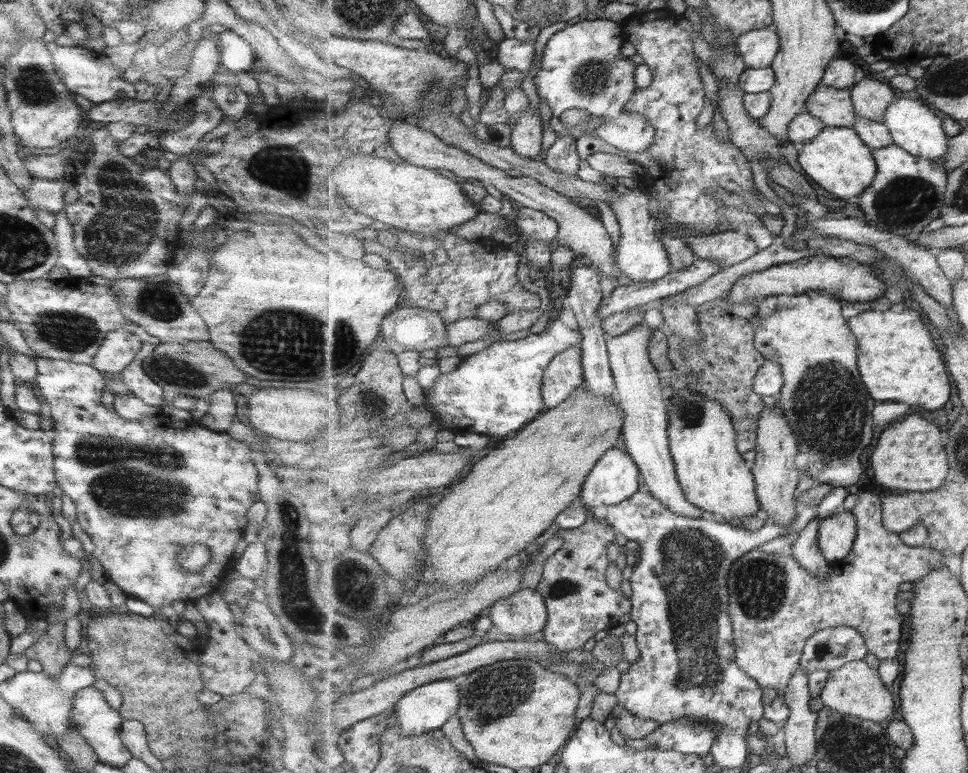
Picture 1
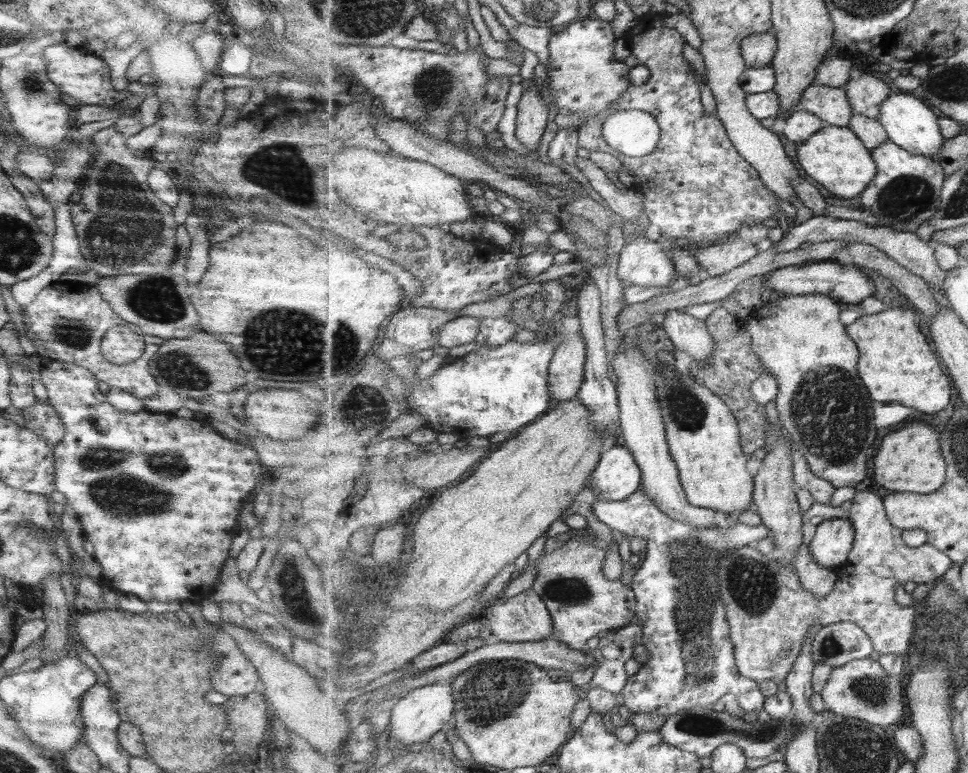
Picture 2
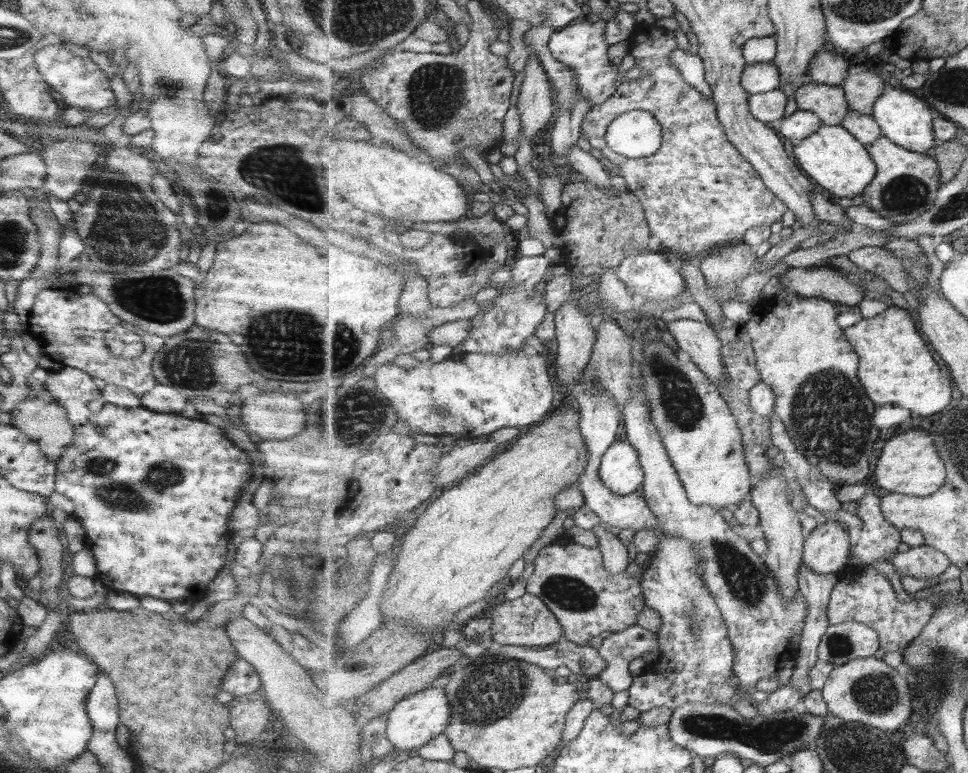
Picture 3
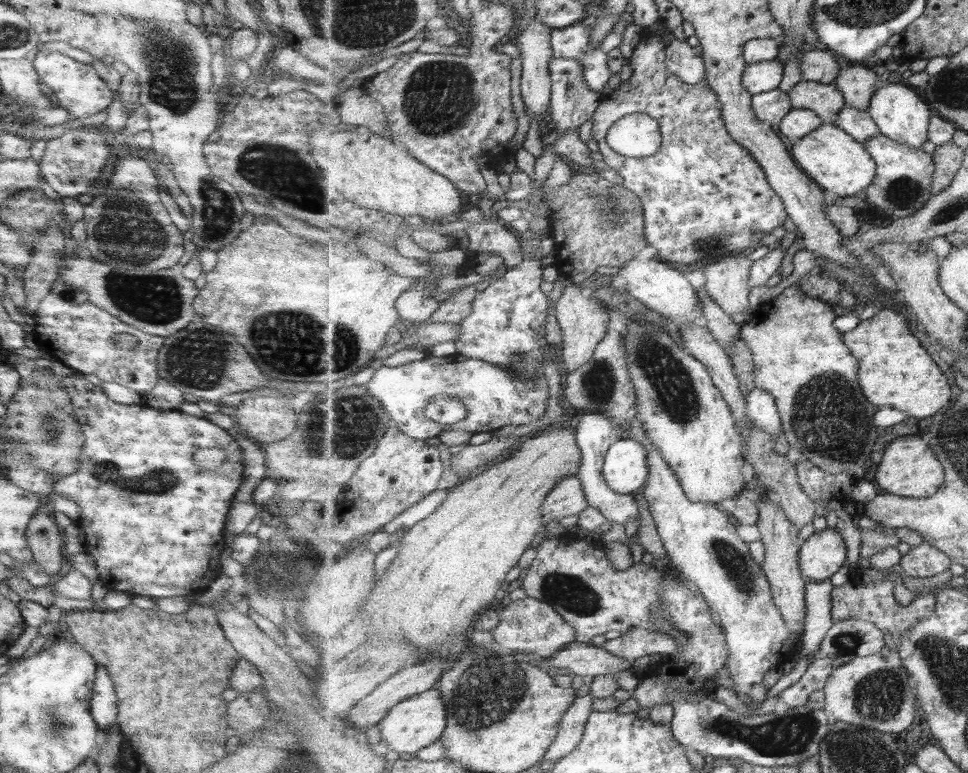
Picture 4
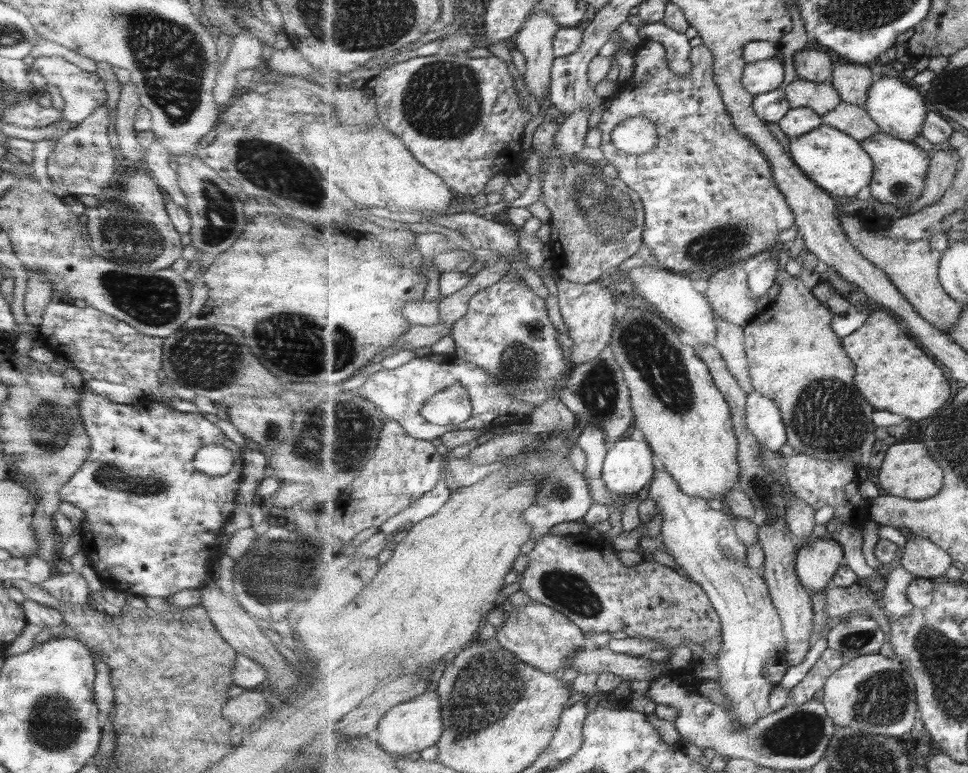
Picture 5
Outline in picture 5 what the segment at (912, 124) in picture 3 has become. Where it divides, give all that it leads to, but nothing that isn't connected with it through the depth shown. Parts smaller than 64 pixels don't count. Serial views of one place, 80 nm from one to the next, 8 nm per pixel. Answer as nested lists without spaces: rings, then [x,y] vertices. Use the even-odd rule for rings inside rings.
[[[891,76],[877,77],[865,107],[884,133],[907,142],[915,140],[917,136],[922,134],[926,118],[930,113],[925,98],[913,88],[913,84],[905,82],[904,78],[899,80],[899,78],[891,78]]]

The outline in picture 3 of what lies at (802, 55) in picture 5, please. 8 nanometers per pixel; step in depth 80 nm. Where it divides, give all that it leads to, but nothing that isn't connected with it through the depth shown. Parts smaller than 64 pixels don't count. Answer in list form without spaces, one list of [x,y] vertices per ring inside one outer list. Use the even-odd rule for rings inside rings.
[[[826,48],[817,53],[817,57],[811,61],[808,82],[841,86],[851,70],[851,65],[847,62],[845,55],[832,48]]]

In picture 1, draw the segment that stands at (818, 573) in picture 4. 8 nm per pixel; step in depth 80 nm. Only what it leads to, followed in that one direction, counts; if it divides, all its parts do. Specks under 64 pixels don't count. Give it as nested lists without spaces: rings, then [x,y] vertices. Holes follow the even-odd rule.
[[[851,511],[823,518],[819,529],[819,548],[832,564],[849,556],[857,538],[858,520]]]

